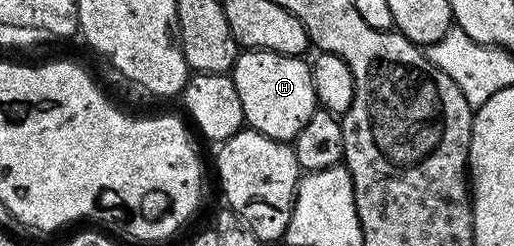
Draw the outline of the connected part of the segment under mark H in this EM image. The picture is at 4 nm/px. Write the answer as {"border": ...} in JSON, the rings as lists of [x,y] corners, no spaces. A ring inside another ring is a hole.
{"border":[[[243,50],[234,63],[232,78],[240,93],[240,105],[244,105],[246,123],[270,139],[292,141],[308,125],[318,107],[310,63],[297,55]]]}

